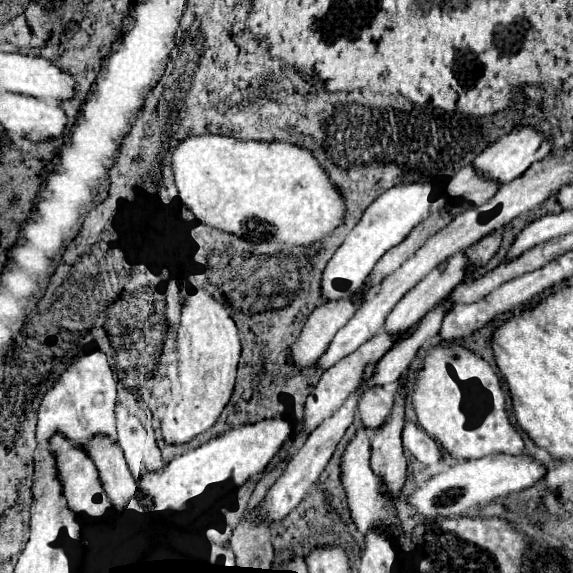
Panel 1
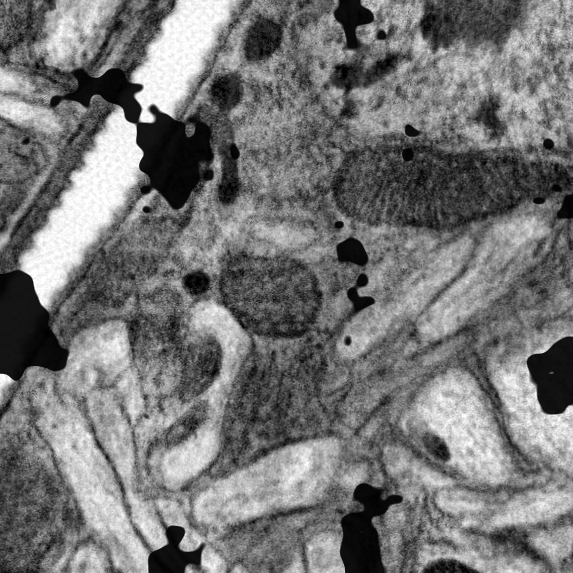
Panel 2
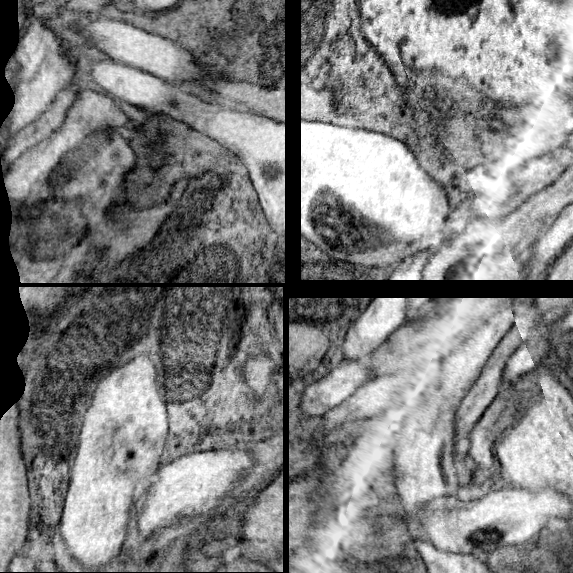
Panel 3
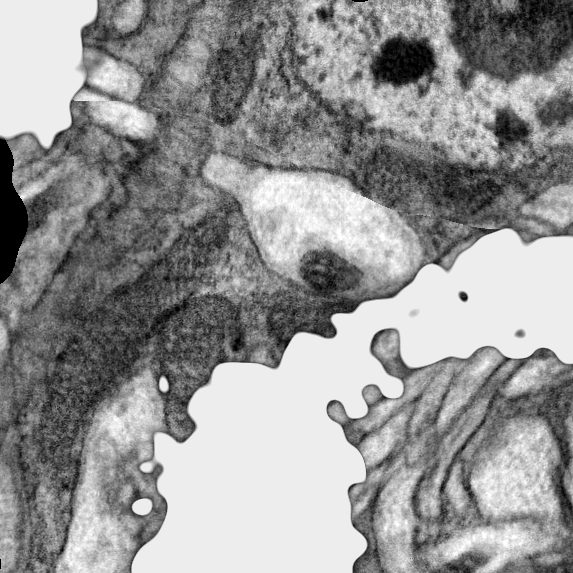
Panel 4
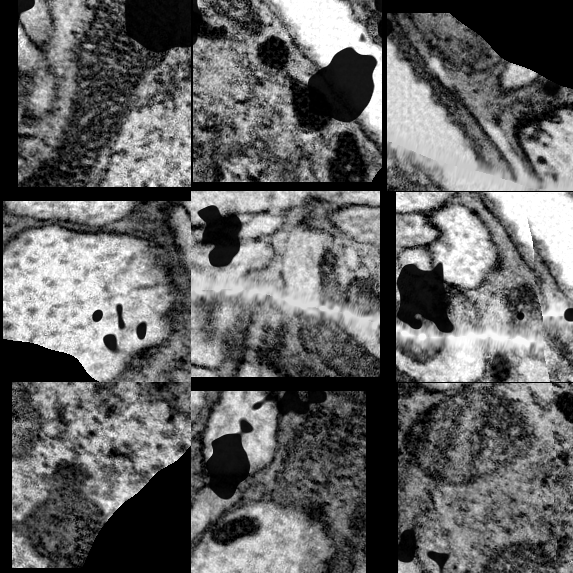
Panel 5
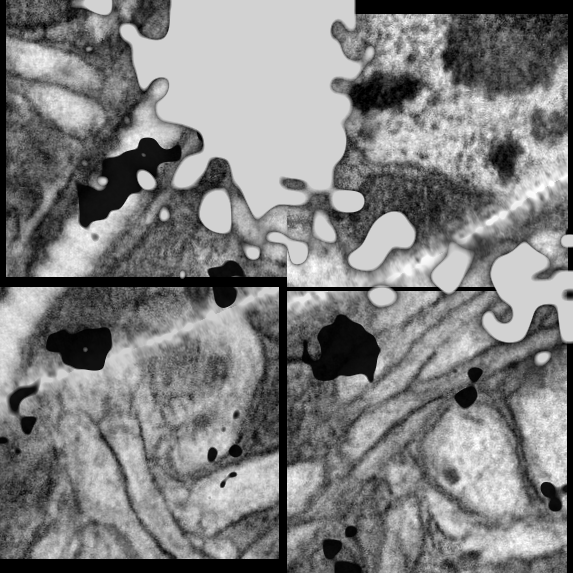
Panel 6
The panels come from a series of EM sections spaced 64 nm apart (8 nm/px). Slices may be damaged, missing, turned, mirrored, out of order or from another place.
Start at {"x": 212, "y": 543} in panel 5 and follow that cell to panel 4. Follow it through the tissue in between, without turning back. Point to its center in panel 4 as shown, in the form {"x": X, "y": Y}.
{"x": 514, "y": 474}

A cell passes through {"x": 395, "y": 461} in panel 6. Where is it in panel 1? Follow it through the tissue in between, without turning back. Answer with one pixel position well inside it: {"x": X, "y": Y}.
{"x": 375, "y": 404}

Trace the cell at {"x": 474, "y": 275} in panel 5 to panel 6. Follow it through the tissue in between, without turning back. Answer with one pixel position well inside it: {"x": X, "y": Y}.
{"x": 102, "y": 375}

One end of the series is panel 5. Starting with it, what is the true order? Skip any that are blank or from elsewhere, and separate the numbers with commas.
5, 2, 6, 1, 4, 3

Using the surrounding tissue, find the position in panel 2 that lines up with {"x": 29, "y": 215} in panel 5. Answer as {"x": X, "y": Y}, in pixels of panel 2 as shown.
{"x": 498, "y": 446}

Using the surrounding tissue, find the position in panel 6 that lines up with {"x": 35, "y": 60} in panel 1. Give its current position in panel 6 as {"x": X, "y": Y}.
{"x": 92, "y": 59}

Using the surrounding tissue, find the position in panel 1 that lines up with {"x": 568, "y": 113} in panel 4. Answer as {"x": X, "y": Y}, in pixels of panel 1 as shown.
{"x": 524, "y": 40}

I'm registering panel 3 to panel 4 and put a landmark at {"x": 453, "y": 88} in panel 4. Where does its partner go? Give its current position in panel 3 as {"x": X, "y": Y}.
{"x": 501, "y": 16}

